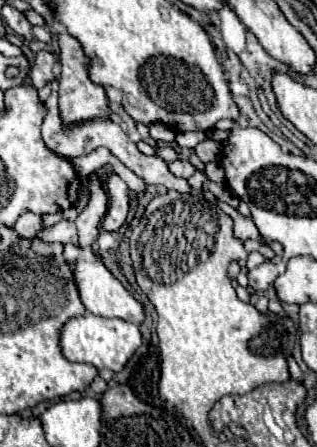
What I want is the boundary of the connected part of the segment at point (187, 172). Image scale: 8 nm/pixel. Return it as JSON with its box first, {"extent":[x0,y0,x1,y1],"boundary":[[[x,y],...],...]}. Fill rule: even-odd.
{"extent":[169,159,195,179],"boundary":[[[177,159],[177,161],[169,163],[169,171],[171,171],[175,177],[183,177],[183,179],[189,179],[189,177],[193,175],[195,167],[193,167],[189,161],[185,161],[185,159]]]}

